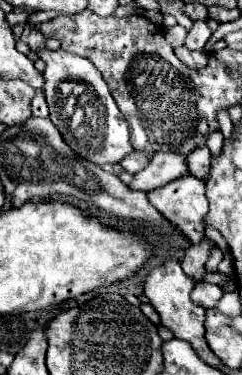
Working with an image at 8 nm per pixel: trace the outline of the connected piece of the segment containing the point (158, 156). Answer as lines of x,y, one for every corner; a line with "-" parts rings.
155,153
151,163
133,175
131,181
131,189
135,191
151,191
157,187
163,187
179,177
183,177
189,171
187,161
183,161
183,157
179,157
177,153

